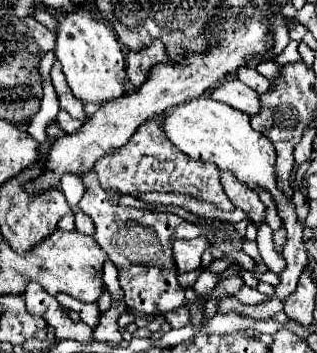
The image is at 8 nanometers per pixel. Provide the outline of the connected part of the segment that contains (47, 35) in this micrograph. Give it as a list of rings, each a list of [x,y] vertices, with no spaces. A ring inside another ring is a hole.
[[[31,16],[25,18],[25,24],[31,28],[33,38],[35,38],[35,42],[37,42],[39,48],[41,48],[41,56],[55,46],[55,34],[53,34],[51,30],[47,30],[45,26],[41,26],[35,18],[31,18]]]

